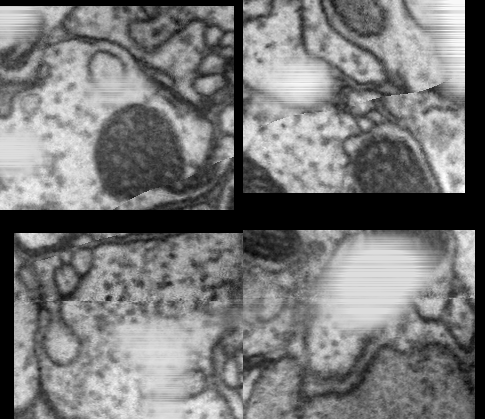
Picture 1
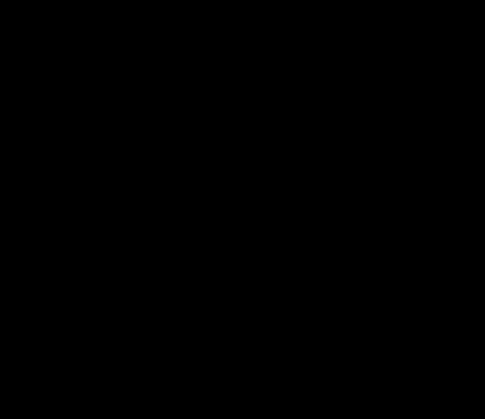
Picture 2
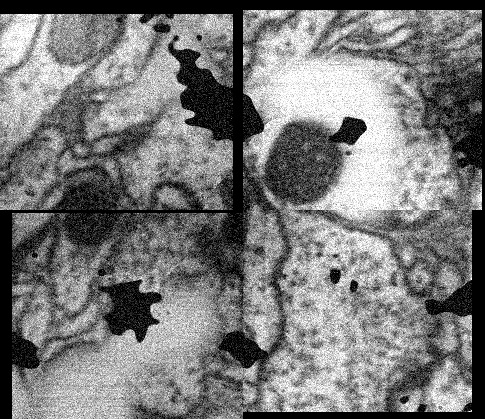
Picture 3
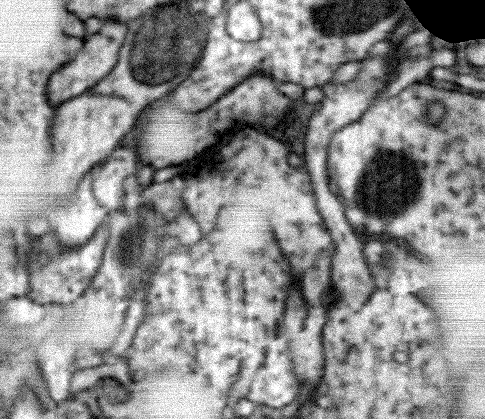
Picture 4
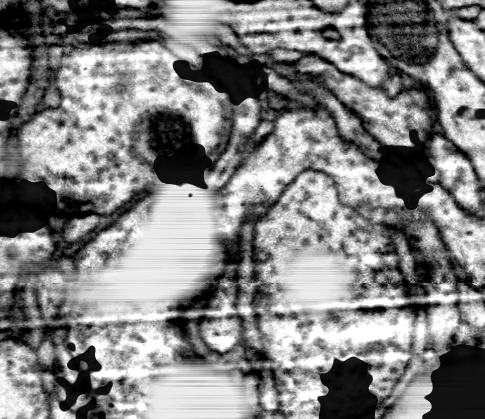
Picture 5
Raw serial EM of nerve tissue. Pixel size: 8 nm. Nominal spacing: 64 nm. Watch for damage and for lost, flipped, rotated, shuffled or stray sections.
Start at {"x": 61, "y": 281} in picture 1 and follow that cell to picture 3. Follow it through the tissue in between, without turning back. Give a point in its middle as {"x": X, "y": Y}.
{"x": 419, "y": 279}

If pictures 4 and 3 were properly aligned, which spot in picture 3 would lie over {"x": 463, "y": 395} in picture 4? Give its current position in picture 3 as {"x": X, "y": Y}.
{"x": 425, "y": 328}

